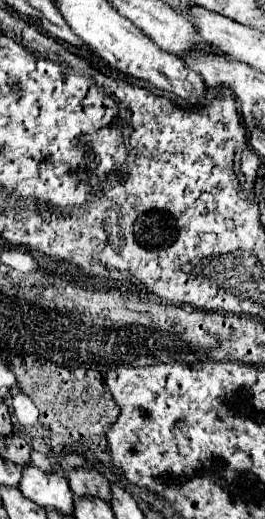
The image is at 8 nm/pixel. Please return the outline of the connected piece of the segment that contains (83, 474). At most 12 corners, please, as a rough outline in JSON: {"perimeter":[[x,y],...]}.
{"perimeter":[[95,469],[69,471],[75,499],[97,495],[111,501],[109,481]]}

